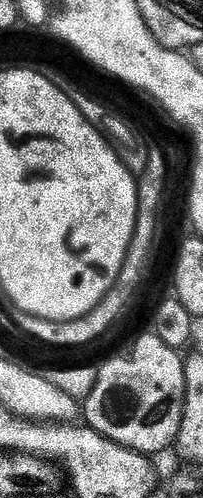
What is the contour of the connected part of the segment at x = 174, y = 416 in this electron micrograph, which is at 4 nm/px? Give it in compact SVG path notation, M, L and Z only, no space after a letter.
M153 335L137 339L135 352L126 359L110 357L110 362L100 363L98 382L89 398L83 402L83 418L92 429L98 430L105 438L126 446L129 450L138 450L146 456L154 456L177 441L177 433L183 420L185 407L185 363L176 349L169 347L163 340Z

